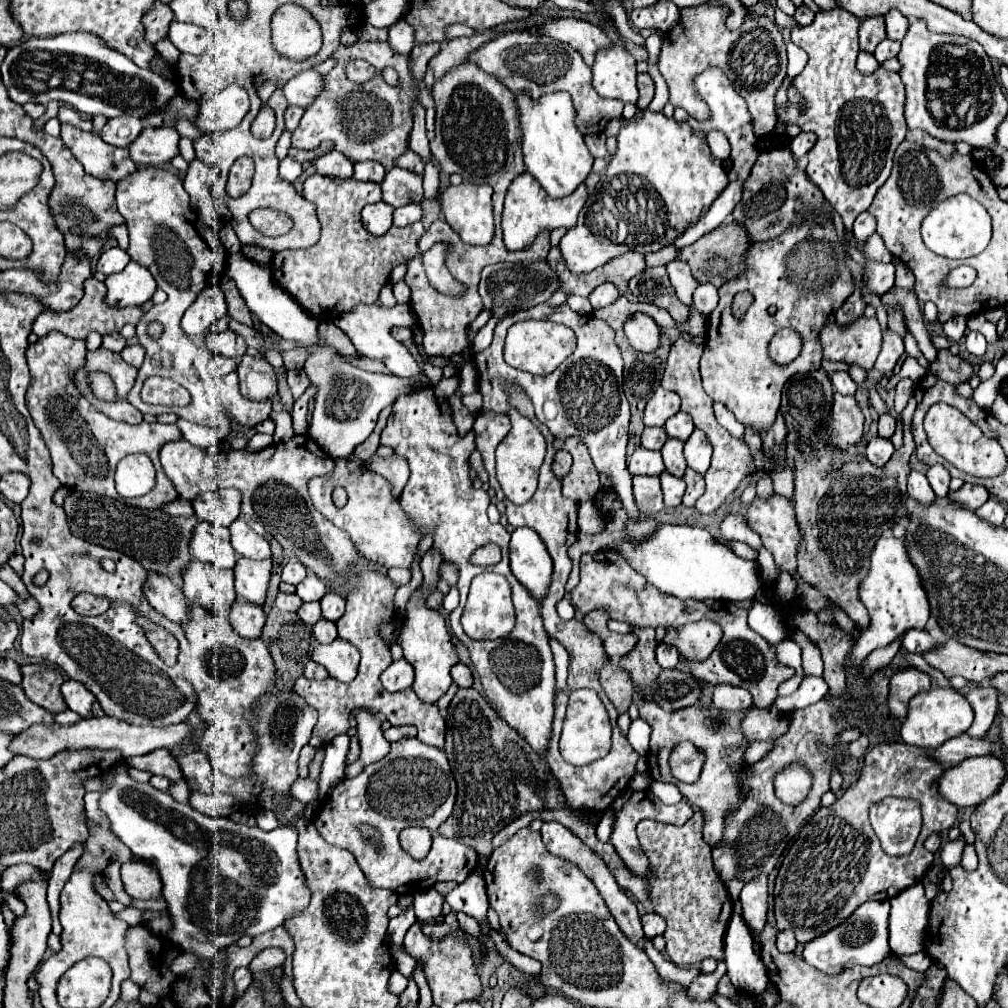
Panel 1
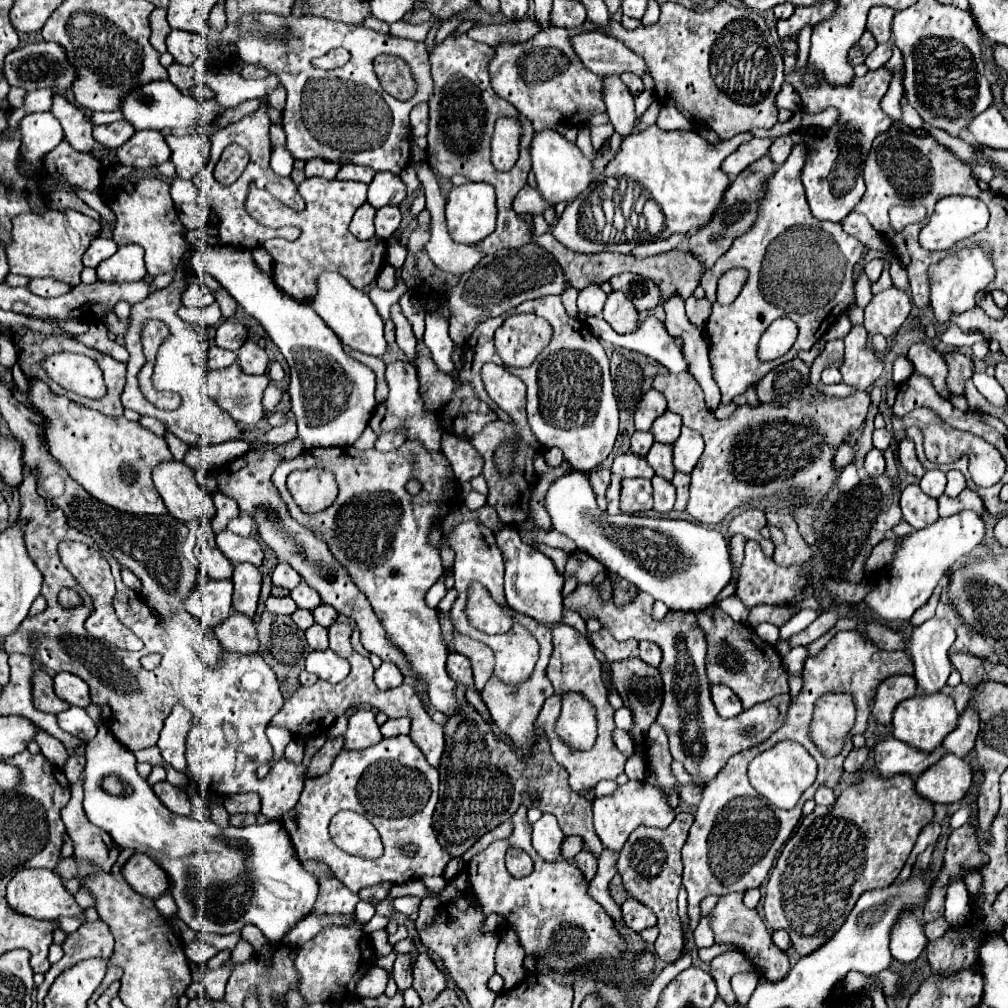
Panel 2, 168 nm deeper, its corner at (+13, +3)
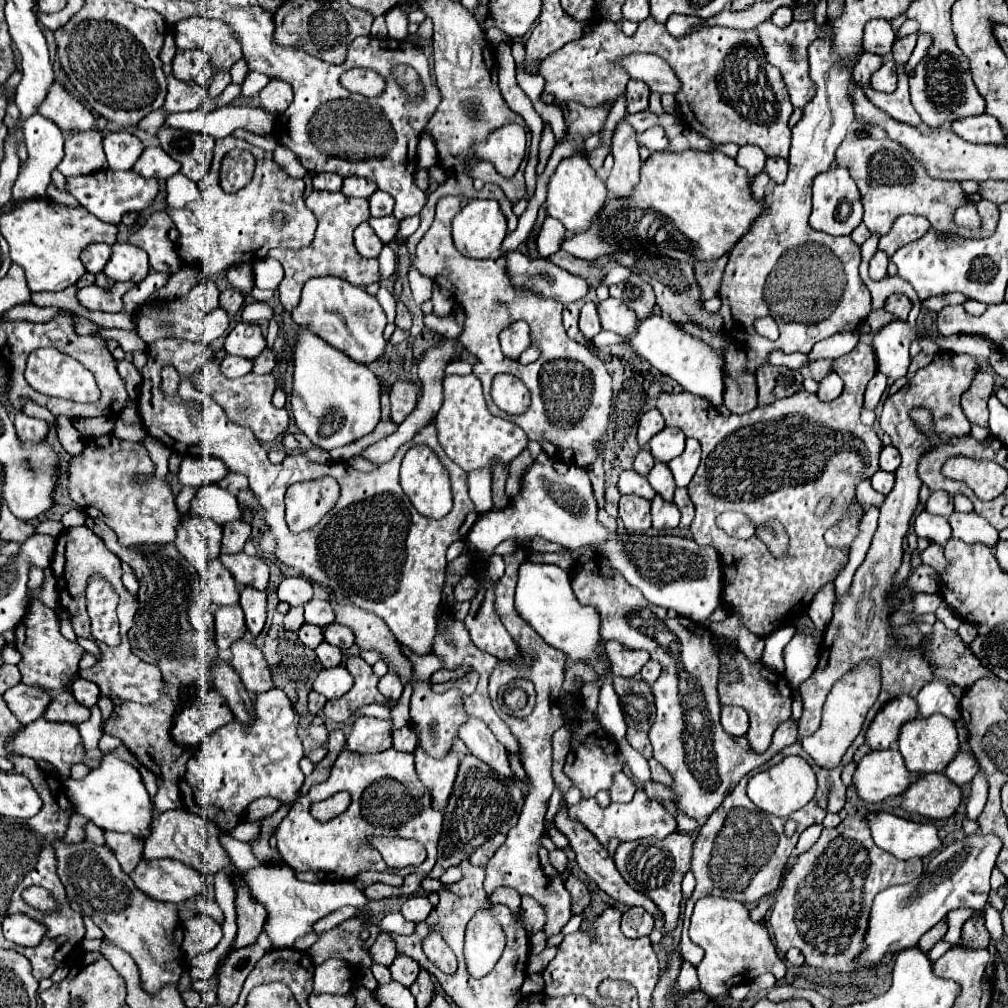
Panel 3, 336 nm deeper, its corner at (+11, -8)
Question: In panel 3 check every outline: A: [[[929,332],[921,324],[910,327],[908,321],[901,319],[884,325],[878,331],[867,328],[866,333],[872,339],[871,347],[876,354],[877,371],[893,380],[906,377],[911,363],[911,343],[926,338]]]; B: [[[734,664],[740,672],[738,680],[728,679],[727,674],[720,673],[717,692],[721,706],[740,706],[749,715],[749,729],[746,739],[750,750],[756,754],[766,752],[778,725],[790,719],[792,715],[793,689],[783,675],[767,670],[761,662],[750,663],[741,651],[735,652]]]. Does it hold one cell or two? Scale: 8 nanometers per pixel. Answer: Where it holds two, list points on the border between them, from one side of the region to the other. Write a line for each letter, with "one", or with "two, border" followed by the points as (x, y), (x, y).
A: one
B: one

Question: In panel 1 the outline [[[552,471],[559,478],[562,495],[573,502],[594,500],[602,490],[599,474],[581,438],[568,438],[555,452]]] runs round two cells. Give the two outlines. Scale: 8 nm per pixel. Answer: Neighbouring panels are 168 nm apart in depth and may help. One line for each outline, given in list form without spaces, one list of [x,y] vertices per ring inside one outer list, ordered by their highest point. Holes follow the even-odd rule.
[[[568,438],[560,447],[573,458],[569,473],[559,478],[562,495],[573,502],[594,500],[602,487],[586,445],[581,438]]]
[[[559,447],[555,452],[555,457],[552,463],[552,471],[558,477],[567,475],[570,471],[573,458],[571,453]]]

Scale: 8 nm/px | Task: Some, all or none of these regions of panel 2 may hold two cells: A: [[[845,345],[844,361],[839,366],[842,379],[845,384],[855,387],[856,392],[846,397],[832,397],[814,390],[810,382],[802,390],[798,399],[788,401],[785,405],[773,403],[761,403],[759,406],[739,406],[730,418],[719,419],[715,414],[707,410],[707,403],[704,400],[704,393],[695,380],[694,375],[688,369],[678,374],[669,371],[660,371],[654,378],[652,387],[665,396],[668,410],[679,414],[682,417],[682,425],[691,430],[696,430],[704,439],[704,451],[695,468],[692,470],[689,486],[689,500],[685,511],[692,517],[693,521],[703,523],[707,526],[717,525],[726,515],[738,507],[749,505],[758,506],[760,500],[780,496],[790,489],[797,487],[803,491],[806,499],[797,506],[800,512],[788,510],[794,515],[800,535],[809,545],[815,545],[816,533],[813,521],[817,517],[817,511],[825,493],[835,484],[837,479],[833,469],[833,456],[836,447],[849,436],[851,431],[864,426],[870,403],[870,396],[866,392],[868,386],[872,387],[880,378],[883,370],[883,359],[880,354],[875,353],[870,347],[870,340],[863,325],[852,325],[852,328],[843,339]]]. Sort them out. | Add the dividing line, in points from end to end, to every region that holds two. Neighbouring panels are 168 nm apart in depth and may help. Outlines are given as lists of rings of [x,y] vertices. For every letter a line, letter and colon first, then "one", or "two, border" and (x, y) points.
A: one

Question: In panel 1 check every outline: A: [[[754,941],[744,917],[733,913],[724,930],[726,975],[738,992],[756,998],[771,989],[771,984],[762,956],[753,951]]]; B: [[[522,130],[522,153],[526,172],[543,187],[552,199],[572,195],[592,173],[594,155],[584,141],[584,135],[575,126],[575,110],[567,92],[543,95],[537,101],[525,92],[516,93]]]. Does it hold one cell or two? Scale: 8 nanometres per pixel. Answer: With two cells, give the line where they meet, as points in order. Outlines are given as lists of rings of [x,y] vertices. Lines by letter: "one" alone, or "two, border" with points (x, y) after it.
A: one
B: one

